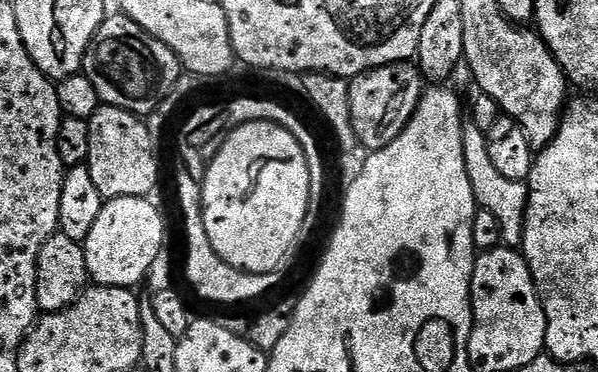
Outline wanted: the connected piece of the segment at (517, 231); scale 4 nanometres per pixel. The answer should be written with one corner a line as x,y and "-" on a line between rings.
471,121
464,124
463,155
467,161
467,177
471,177
473,196
477,198
480,210
492,213
499,221
501,241
506,247
520,248
525,241
525,222
529,204
528,182
511,181
499,173
499,168
491,162
491,153
487,153
485,132

